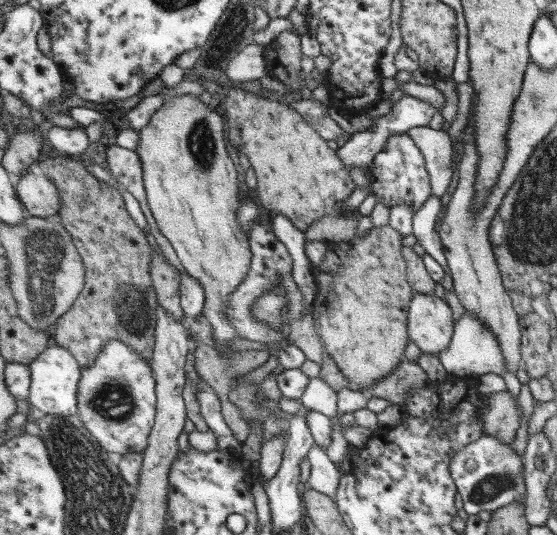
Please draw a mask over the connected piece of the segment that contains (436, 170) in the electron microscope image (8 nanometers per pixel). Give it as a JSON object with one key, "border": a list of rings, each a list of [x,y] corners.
{"border":[[[427,126],[410,128],[407,132],[414,139],[415,144],[422,150],[422,154],[426,158],[427,170],[432,180],[432,194],[438,197],[443,196],[453,180],[453,170],[451,170],[451,162],[453,162],[453,140],[449,138],[447,131],[434,130]]]}

